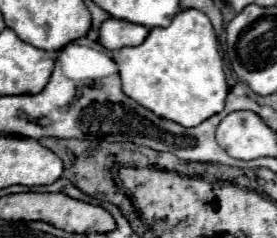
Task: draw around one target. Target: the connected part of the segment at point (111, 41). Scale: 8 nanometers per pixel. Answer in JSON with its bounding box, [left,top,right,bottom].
[100,19,150,49]

